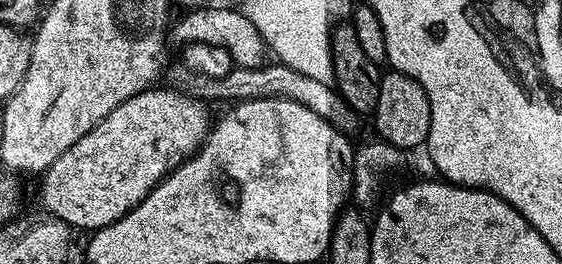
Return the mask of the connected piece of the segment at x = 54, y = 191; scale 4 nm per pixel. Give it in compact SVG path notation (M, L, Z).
M160 87L147 88L144 92L134 94L134 98L122 102L122 106L110 110L110 114L106 114L106 118L102 118L96 128L91 128L81 140L70 146L70 150L66 150L66 154L62 154L46 169L43 177L44 204L51 215L62 218L76 230L110 226L131 208L141 204L168 173L180 167L208 139L209 105L200 97L189 95L175 87Z

